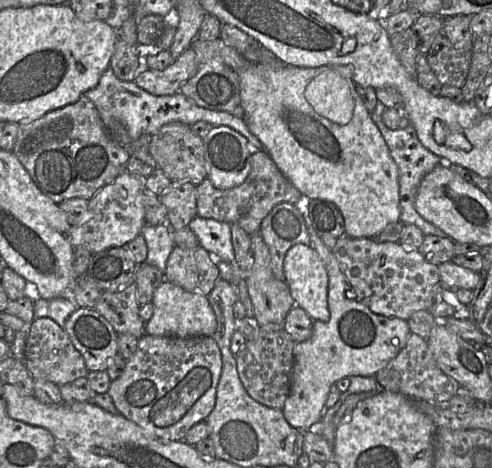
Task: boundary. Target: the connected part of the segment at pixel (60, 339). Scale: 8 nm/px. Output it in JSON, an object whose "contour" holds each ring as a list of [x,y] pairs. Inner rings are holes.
{"contour":[[[38,318],[30,323],[24,362],[34,380],[42,379],[58,386],[86,377],[88,374],[84,359],[72,344],[68,334],[50,318]]]}

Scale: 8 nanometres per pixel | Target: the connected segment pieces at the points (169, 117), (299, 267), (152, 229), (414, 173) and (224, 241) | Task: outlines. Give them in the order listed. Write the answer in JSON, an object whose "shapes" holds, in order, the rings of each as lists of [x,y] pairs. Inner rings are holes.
{"shapes":[[[[110,66],[103,72],[98,84],[86,91],[84,95],[95,106],[106,130],[117,135],[118,129],[124,129],[129,143],[135,143],[143,135],[152,136],[164,125],[172,122],[181,122],[192,126],[199,121],[205,121],[213,126],[228,126],[243,135],[253,150],[264,150],[261,142],[251,133],[243,118],[235,117],[226,111],[200,107],[179,92],[165,96],[152,95],[137,86],[134,81],[119,80]]],[[[296,244],[284,259],[285,282],[296,306],[302,308],[314,321],[328,321],[328,273],[318,253],[310,245]]],[[[168,224],[158,226],[145,225],[142,235],[147,244],[147,258],[145,263],[155,266],[165,273],[168,259],[175,247],[172,231]]],[[[377,102],[375,109],[371,113],[373,122],[381,132],[388,148],[391,157],[395,161],[399,170],[399,207],[400,207],[400,221],[406,224],[415,225],[421,229],[424,235],[435,235],[439,237],[448,237],[441,229],[426,221],[415,209],[414,199],[418,186],[423,177],[432,171],[435,167],[443,163],[442,159],[425,148],[419,141],[414,127],[410,124],[405,129],[391,130],[383,122],[383,112],[386,107]]],[[[197,215],[188,228],[196,235],[199,246],[209,252],[218,262],[235,264],[230,224]]]]}

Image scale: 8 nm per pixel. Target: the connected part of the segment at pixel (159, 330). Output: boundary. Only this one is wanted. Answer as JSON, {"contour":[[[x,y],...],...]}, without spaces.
{"contour":[[[164,281],[155,291],[152,304],[154,312],[145,324],[145,333],[152,336],[206,337],[212,336],[217,329],[214,311],[203,295],[188,292],[180,286]]]}

